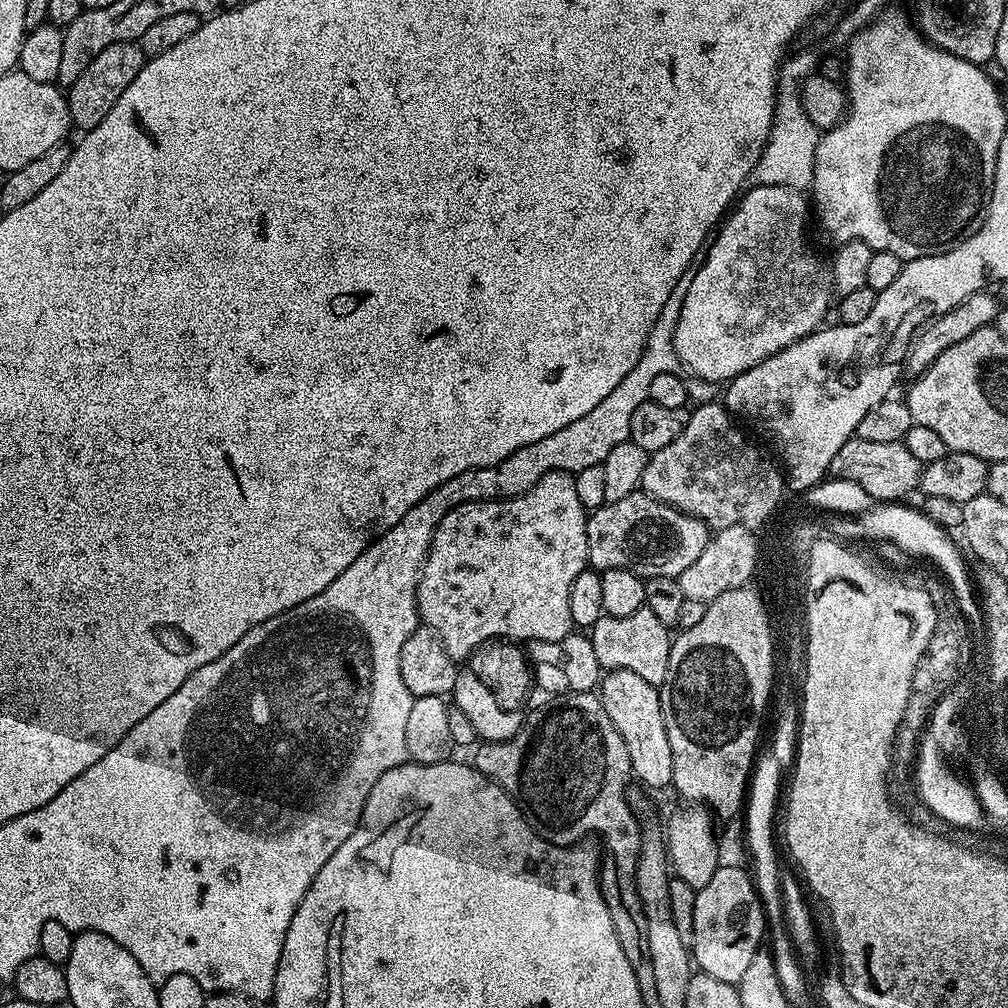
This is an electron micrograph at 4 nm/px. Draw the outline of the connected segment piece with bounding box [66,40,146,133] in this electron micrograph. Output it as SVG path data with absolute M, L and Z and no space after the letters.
M137 41L114 42L114 46L106 46L106 50L102 50L102 54L98 54L98 58L94 58L94 62L86 66L86 70L82 70L78 82L74 82L67 89L68 109L73 125L77 129L80 127L81 133L98 126L102 118L106 118L106 114L114 110L118 98L126 94L126 86L130 86L130 82L138 78L138 70L142 70L145 63L145 54Z

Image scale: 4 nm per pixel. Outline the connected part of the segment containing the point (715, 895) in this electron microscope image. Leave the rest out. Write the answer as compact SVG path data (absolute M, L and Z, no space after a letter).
M728 864L717 868L710 882L696 893L694 902L694 930L690 955L695 967L701 972L710 974L710 978L718 978L718 982L739 985L742 973L750 967L750 961L756 952L761 951L766 932L766 917L760 896L756 891L753 873L747 867L739 868L736 864Z

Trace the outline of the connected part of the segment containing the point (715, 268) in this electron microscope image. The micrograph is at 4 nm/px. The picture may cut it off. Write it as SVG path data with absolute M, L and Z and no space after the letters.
M757 184L748 189L749 192L745 191L735 201L726 219L719 225L715 233L716 241L714 236L703 253L704 261L703 256L699 261L700 269L698 264L691 273L692 280L690 276L682 310L678 314L672 339L674 350L681 365L685 369L688 367L691 375L698 380L727 382L758 366L766 358L821 327L825 323L824 315L828 312L832 296L834 300L829 273L808 245L809 201L804 201L797 189L786 186Z

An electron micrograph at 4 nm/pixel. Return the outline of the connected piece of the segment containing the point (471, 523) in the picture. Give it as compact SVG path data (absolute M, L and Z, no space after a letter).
M548 472L530 490L526 490L520 496L509 500L471 500L462 506L454 506L432 535L432 541L428 547L428 556L424 560L424 566L420 569L420 581L416 584L416 611L419 619L429 628L433 628L442 638L442 646L446 646L446 654L457 662L467 661L478 645L487 640L503 638L513 642L558 642L562 638L573 635L574 625L570 618L570 586L574 578L582 574L589 567L588 547L586 546L586 526L589 513L578 502L578 490L574 490L574 479L567 472Z

